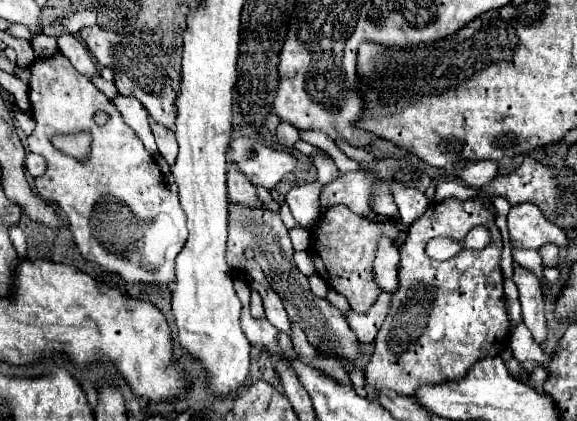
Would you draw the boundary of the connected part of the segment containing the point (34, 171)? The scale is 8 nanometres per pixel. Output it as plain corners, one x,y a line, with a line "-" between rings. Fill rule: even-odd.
27,156
25,158
25,168
27,172
33,176
33,178
39,178
45,174
45,168
47,168
47,162
43,156

